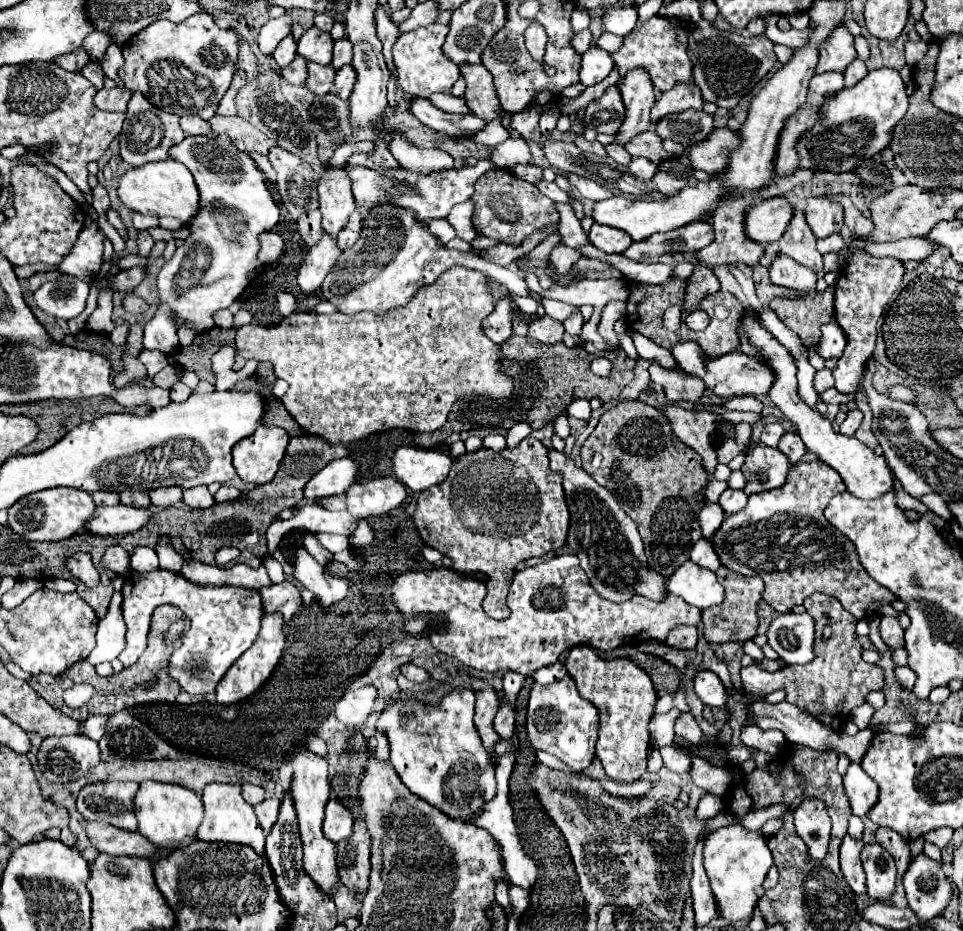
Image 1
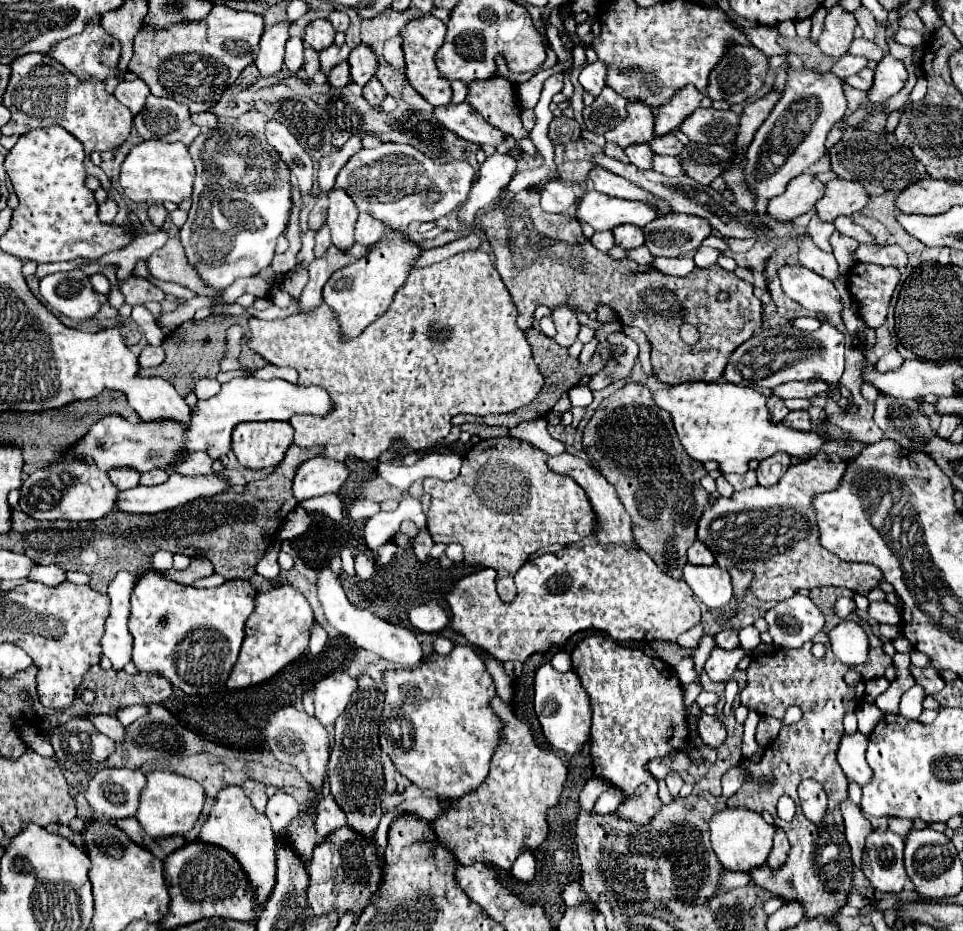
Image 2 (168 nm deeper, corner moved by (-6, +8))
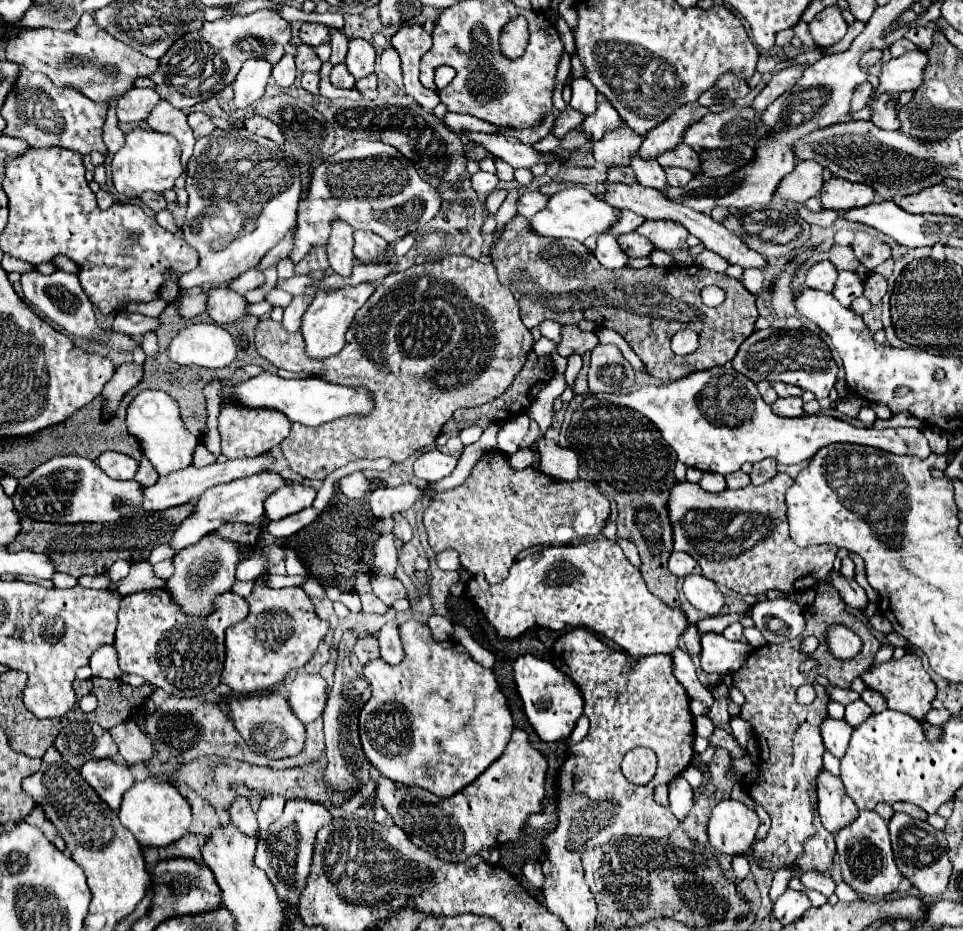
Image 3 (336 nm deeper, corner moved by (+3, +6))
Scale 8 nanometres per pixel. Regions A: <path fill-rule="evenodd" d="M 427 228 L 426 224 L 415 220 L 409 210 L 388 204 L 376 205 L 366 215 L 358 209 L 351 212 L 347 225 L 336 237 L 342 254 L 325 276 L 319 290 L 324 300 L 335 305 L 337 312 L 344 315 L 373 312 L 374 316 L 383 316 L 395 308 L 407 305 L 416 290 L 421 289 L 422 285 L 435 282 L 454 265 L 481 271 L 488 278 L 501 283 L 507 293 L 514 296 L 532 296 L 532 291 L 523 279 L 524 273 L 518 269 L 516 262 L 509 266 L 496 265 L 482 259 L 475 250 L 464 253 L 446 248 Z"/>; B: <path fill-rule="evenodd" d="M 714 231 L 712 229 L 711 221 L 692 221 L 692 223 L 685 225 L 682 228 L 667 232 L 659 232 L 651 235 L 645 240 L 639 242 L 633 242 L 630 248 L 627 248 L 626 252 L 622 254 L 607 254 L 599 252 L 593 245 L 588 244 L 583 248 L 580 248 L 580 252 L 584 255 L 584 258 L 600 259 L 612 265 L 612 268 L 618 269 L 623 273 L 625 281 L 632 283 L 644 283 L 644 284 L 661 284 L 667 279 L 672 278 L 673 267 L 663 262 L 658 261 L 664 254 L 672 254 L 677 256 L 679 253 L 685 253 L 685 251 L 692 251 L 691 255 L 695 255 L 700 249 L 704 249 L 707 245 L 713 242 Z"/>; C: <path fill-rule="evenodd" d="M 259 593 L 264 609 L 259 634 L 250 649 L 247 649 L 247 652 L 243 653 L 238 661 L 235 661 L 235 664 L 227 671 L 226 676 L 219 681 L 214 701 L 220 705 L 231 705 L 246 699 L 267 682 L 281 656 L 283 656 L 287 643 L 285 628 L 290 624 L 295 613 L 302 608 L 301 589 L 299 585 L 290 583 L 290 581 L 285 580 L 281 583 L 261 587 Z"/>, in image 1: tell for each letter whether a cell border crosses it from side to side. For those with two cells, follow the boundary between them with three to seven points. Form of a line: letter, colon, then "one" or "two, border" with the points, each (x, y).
A: two, border (365, 215), (360, 235), (351, 246), (342, 251)
B: two, border (621, 255), (639, 261), (657, 260)
C: two, border (264, 613), (277, 611), (282, 615), (283, 621), (287, 624)

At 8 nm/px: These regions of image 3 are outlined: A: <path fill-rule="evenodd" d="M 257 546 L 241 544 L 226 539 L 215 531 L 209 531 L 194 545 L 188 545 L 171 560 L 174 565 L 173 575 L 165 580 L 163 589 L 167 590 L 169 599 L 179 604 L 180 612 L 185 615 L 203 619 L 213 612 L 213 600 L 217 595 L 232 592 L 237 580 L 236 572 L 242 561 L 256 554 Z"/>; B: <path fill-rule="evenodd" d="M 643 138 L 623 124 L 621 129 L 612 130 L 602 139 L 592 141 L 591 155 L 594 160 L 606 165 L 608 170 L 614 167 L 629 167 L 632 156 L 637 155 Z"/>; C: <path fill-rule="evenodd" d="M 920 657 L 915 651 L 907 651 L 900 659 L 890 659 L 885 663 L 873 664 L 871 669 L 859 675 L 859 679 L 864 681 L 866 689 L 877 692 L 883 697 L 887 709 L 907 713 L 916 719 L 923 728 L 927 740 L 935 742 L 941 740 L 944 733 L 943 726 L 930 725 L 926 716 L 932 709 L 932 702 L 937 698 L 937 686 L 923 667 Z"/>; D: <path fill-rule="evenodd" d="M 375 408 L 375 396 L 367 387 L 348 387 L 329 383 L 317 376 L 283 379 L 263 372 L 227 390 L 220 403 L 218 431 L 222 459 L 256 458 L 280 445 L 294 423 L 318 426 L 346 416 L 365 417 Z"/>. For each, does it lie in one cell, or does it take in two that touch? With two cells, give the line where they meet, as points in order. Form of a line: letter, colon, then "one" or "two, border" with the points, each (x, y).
A: one
B: one
C: one
D: two, border (225, 397), (254, 409), (277, 409), (294, 422)

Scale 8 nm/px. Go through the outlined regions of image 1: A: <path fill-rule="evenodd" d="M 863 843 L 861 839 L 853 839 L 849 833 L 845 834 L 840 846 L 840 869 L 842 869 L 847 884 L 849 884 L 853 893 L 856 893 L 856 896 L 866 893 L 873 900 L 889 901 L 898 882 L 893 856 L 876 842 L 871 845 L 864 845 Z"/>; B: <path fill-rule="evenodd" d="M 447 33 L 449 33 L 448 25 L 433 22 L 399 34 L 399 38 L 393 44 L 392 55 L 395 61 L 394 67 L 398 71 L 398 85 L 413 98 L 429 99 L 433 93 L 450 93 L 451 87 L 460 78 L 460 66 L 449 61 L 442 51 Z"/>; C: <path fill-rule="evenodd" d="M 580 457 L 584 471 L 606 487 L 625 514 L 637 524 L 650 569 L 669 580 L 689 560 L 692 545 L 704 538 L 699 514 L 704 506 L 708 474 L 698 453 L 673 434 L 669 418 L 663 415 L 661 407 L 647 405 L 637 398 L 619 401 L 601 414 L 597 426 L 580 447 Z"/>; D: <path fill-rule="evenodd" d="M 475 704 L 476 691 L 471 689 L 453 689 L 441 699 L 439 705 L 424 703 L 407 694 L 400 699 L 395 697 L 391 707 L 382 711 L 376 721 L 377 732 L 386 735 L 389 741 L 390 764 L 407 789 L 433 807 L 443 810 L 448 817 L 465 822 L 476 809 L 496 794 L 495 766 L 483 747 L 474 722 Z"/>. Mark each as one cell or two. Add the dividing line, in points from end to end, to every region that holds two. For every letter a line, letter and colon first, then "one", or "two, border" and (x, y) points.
A: two, border (864, 845), (860, 850), (859, 860), (865, 874), (866, 892)
B: one
C: one
D: one

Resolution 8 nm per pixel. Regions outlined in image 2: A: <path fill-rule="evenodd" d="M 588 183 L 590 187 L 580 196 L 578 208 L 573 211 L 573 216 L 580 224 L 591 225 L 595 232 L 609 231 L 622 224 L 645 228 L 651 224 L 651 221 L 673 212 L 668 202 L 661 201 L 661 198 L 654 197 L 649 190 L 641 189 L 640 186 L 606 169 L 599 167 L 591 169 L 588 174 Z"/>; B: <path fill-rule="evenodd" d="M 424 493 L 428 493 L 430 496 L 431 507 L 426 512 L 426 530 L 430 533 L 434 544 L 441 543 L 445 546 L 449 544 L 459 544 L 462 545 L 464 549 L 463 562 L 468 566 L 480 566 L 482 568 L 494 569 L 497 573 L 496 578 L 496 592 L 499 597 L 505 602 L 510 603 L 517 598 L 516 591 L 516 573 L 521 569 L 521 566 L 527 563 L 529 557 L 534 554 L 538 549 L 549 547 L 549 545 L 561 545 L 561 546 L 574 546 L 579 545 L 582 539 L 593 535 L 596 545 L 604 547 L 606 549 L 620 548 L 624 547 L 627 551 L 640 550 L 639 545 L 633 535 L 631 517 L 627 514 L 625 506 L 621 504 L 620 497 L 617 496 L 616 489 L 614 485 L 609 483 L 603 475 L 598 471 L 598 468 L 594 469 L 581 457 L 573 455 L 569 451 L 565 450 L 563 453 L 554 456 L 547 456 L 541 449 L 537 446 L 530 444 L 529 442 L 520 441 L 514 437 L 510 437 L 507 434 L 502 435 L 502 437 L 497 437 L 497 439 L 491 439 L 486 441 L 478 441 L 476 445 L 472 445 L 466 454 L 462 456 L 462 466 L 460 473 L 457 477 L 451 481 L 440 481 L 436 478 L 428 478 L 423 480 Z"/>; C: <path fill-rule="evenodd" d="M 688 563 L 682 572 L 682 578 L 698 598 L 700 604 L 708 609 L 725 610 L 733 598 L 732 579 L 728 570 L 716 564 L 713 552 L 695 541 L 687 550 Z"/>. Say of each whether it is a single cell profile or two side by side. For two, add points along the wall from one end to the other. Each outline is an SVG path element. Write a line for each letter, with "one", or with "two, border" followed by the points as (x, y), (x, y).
A: two, border (590, 187), (594, 187), (610, 196), (642, 200), (650, 203), (663, 214)
B: two, border (549, 456), (546, 465), (555, 472), (570, 476), (586, 494), (593, 512), (592, 534)
C: two, border (688, 563), (701, 565), (715, 564)

